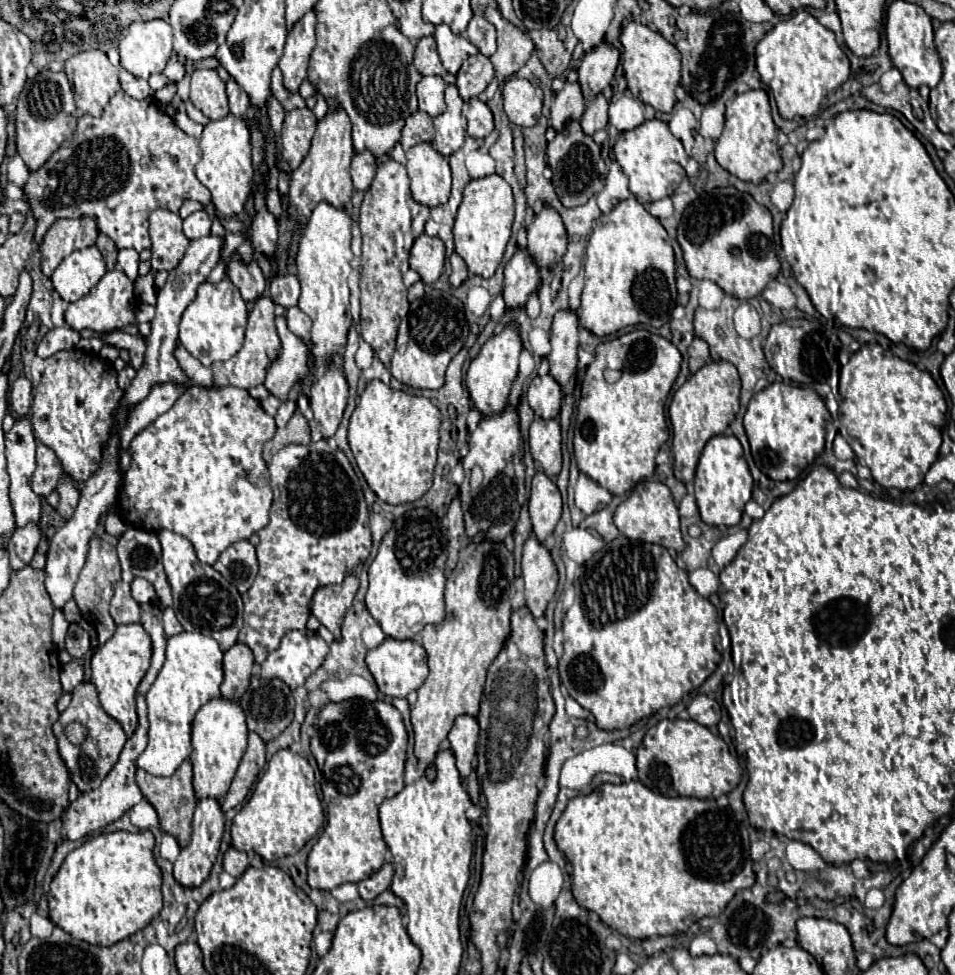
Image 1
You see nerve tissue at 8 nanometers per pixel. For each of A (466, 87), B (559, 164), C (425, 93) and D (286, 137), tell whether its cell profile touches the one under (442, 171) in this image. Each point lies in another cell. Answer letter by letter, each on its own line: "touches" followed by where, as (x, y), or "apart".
A: apart
B: apart
C: apart
D: apart

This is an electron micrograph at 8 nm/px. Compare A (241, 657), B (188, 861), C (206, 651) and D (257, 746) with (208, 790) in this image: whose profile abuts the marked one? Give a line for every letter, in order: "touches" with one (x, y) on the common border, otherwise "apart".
A: touches (228, 698)
B: touches (208, 796)
C: touches (193, 719)
D: touches (238, 766)

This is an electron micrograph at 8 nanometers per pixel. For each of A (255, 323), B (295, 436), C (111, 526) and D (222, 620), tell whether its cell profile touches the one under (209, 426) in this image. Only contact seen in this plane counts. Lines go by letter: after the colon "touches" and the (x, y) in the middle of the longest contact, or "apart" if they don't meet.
A: touches (231, 386)
B: touches (265, 443)
C: touches (122, 520)
D: touches (189, 542)

